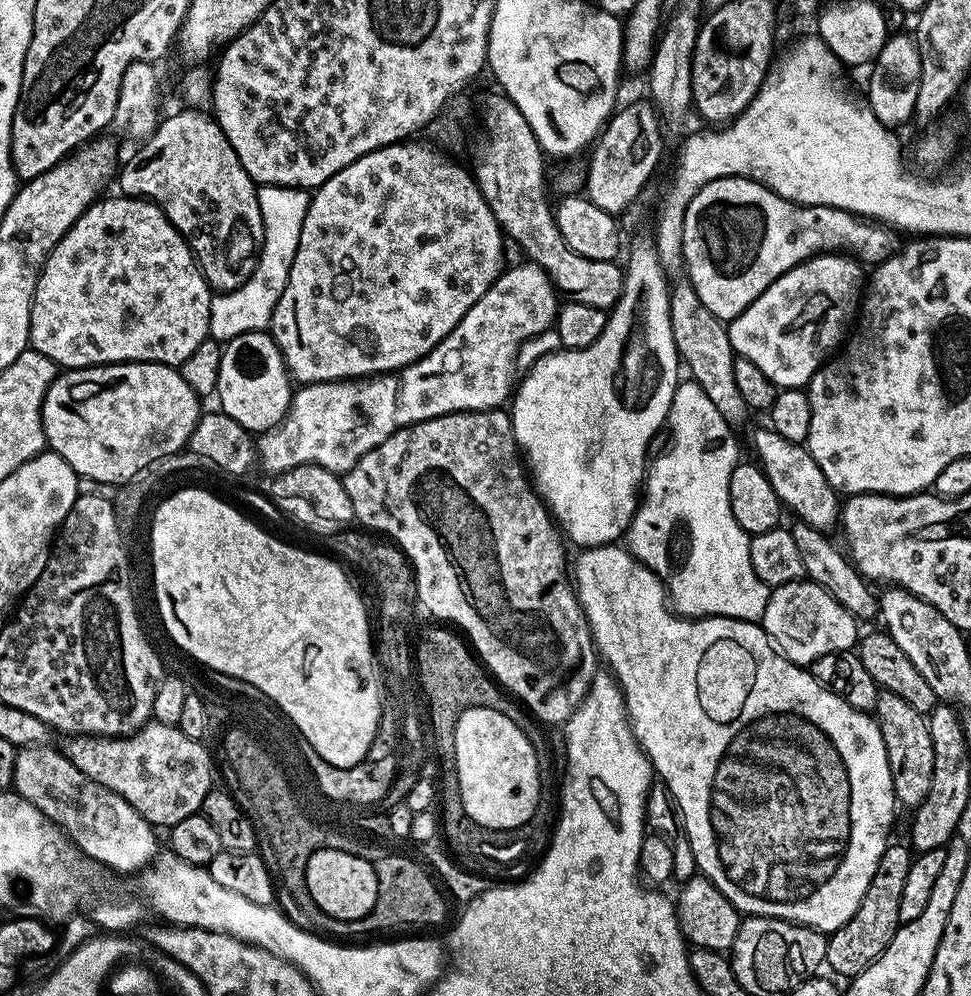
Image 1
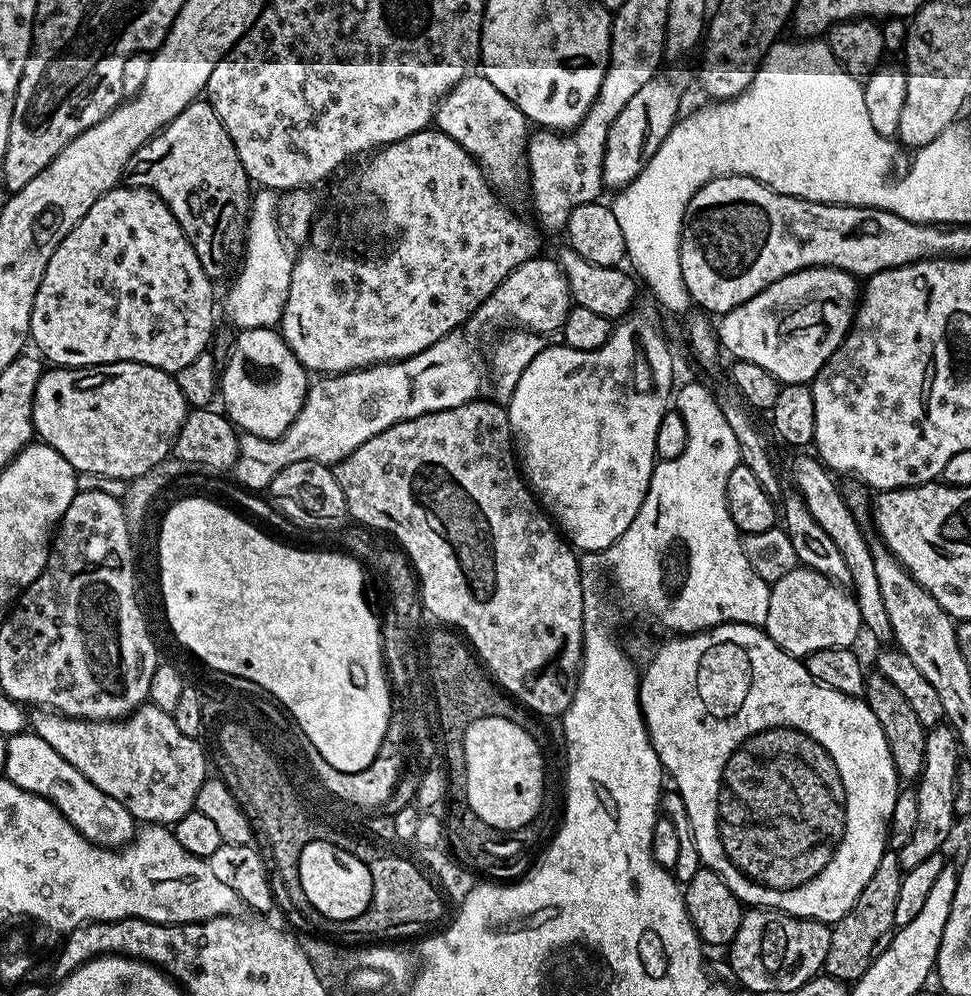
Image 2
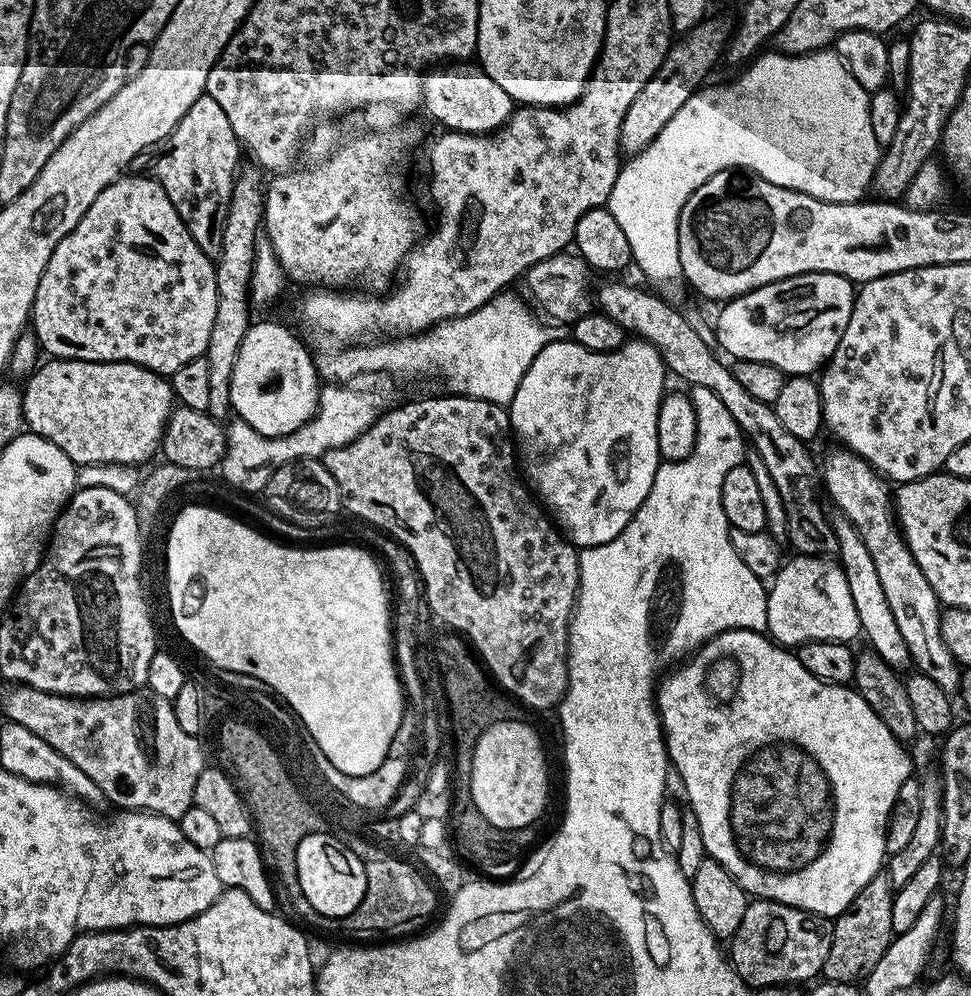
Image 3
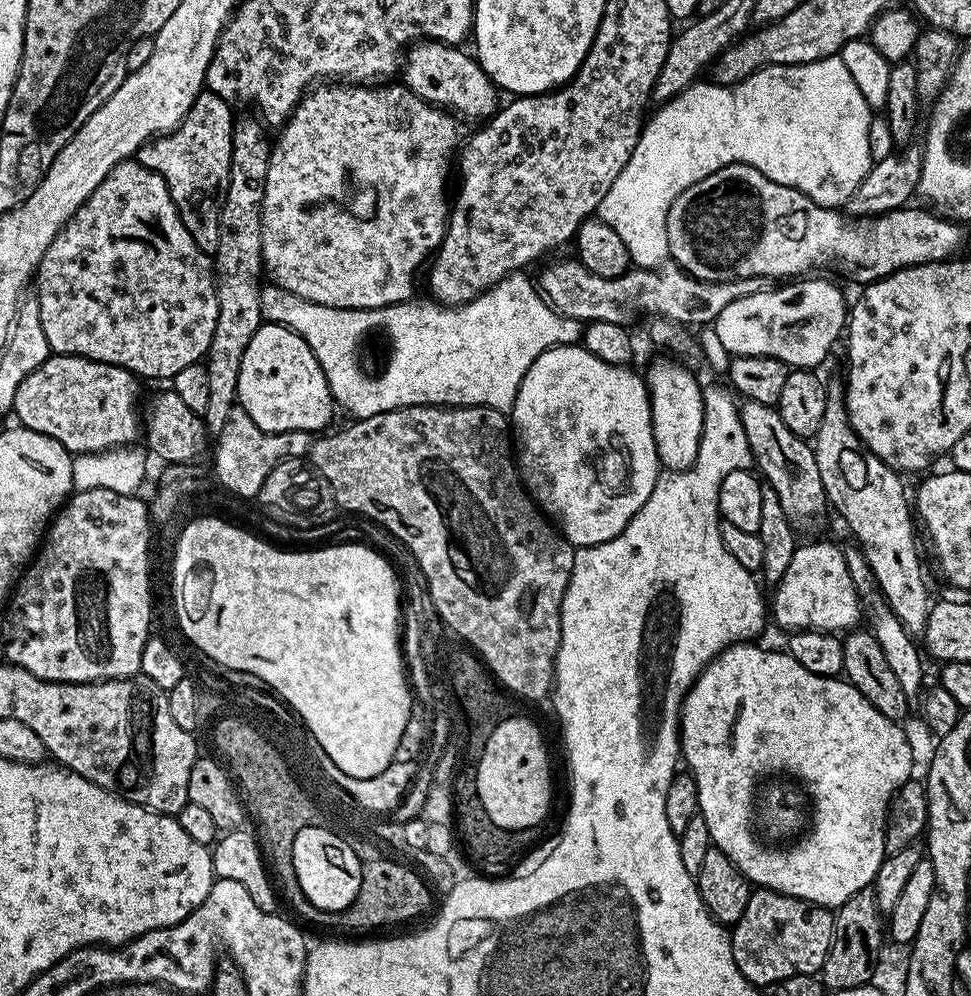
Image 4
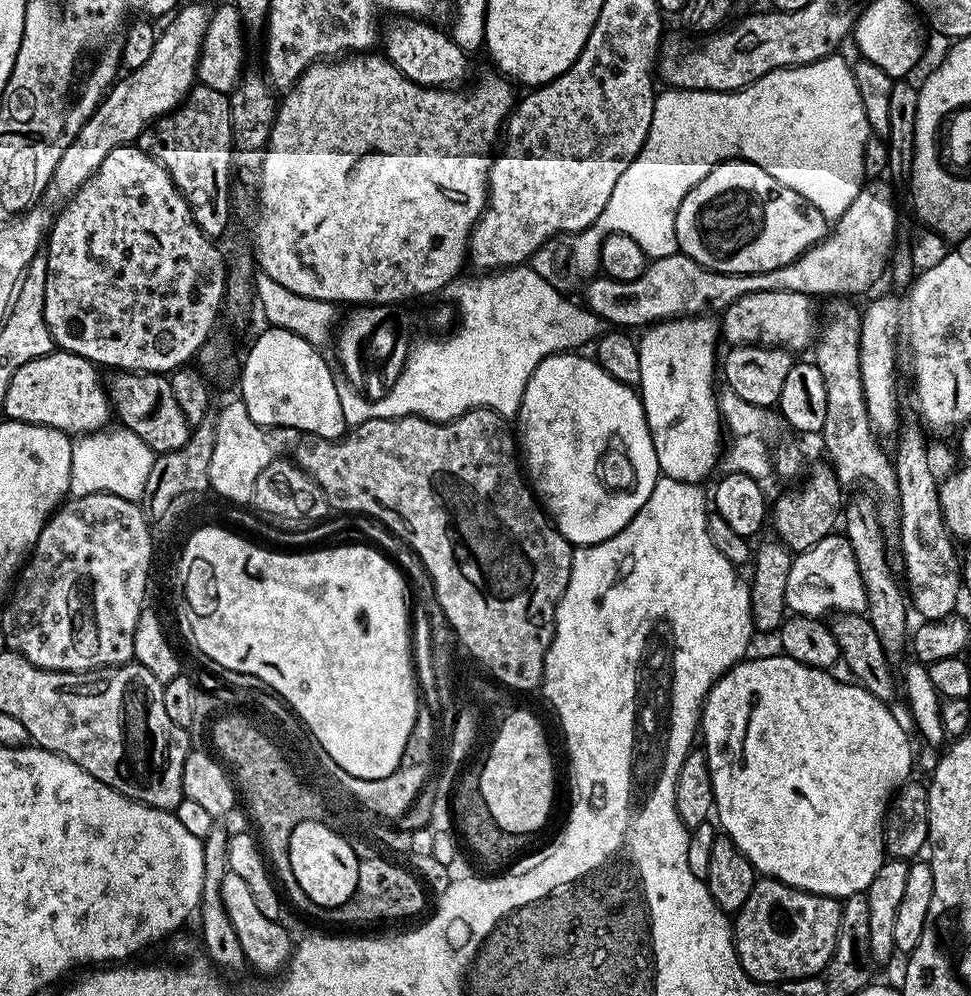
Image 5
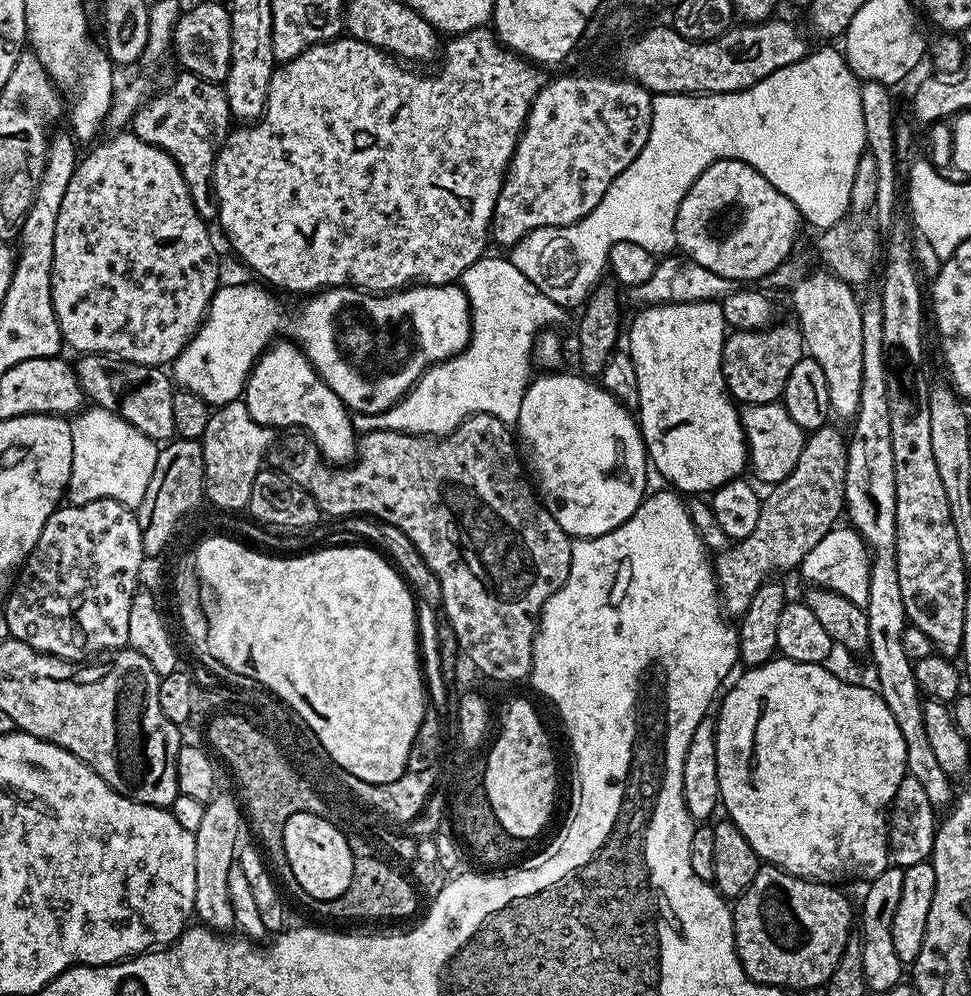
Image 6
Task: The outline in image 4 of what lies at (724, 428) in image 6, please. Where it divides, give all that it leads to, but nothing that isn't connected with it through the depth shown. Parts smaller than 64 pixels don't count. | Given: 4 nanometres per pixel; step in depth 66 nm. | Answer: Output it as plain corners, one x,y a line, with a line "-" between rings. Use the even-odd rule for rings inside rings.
672,358
664,359
668,360
654,361
646,371
652,433
661,465
669,472
681,472
696,461
704,430
704,393
691,367

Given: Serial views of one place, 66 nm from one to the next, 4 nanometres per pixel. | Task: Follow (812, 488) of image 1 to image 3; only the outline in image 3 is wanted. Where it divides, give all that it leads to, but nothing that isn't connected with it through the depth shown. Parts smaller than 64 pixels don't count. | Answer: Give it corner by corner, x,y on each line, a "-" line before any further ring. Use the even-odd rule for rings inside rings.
833,511
831,513
830,519
831,519
831,522
832,522
832,528
833,528
834,534
835,534
835,538
837,539
838,552
837,552
836,556
837,556
837,559
838,559
838,563
843,570
843,573
846,574
846,582
849,583
850,594
853,595
854,608
858,613
858,620
859,620
859,624
860,624
861,633
865,636
865,638
867,636
867,638
870,642
869,647
874,652
878,653
878,655
882,658
882,660
884,662
886,662
887,665
890,665
891,668
895,668
897,670
902,670
902,669
904,669
903,667
905,665
908,666
911,663
911,656
909,654
909,648
906,646
905,639
902,638
901,630
898,628
898,624
894,620
894,614
891,613
890,606
887,605
886,594
883,593
882,582
879,581
878,574
875,571
874,562
871,561
870,552
866,549
866,544
862,541
861,535
858,534
858,530
854,529
854,526
850,522
850,518
846,518
840,512

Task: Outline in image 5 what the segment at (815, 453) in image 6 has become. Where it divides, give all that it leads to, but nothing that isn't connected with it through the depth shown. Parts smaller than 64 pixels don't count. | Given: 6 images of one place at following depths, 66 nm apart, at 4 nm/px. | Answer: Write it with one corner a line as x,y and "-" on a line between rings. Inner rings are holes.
821,462
811,468
812,465
803,477
805,480
801,488
782,493
770,508
770,528
771,524
773,528
771,531
793,553
804,552
810,546
822,542
822,538
833,535
837,531
842,505
846,500
845,489
831,464

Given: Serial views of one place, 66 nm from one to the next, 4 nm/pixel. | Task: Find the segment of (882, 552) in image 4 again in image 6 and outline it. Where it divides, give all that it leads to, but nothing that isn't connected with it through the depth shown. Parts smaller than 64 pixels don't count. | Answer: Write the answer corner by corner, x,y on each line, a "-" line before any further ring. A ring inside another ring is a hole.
819,270
813,274
805,275
799,284
791,289
792,304
796,307
795,323
804,340
807,355
822,366
826,374
826,386
830,390
831,415
840,420
855,421
860,406
860,391
862,390
862,304
854,293
853,285
844,284
838,277
827,270

